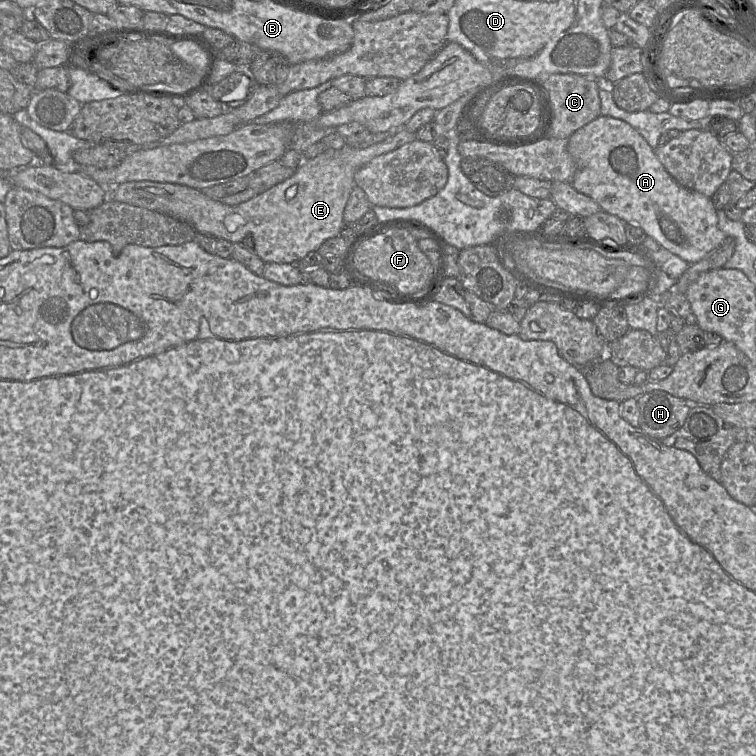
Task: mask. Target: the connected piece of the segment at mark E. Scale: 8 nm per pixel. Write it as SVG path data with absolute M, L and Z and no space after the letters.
M402 127L392 137L366 148L345 145L338 150L326 150L313 159L303 160L295 173L285 181L235 206L211 199L203 191L196 188L155 181L131 181L107 188L109 190L108 198L174 217L190 224L196 232L209 234L217 239L225 239L231 243L247 243L265 265L296 264L307 254L317 251L327 240L340 236L340 230L344 225L344 209L351 191L355 187L354 176L357 170L374 158L416 139L416 133L409 132L405 127Z

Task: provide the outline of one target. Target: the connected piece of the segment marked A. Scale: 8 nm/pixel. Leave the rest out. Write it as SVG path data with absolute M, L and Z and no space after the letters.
M599 115L568 138L567 149L576 165L571 185L578 192L592 198L601 210L619 217L624 222L639 225L644 233L655 239L662 248L679 256L688 264L700 261L726 239L727 236L718 226L717 210L711 197L680 185L658 160L654 149L627 122Z

